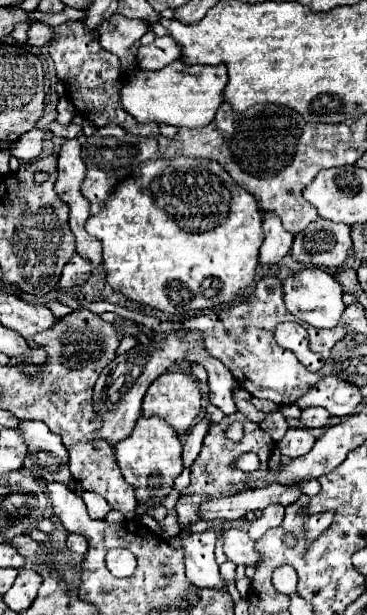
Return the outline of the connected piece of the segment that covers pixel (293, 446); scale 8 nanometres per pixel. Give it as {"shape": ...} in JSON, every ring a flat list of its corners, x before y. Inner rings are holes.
{"shape":[[289,428,283,440,279,442,279,450,289,458,299,458,310,452,315,441,316,438,307,428]]}

